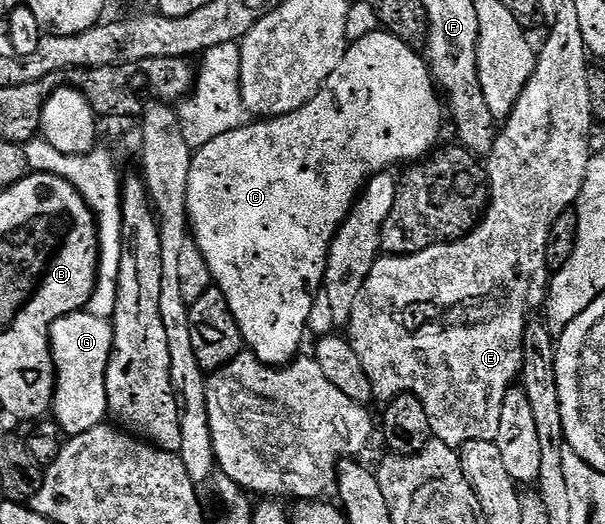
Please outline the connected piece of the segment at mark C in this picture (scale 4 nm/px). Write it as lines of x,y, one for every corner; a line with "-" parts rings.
380,31
365,35
365,39
357,39
350,42
345,51
345,59
337,66
337,71
325,79
321,91
309,99
305,107
293,111
289,115
259,119
254,123
248,123
235,131
228,131
218,135
217,139
206,143
200,149
194,150
191,158
191,171
189,191
187,192
187,210
191,220
191,231
201,255
205,255
205,263
209,263
211,280
218,289
229,299
229,309
239,324
239,330
243,336
244,346
254,353
257,360
272,367
290,365
300,356
299,348
303,345
303,336
308,336
307,320
309,311
313,311
313,303
317,294
323,287
323,276
327,271
327,252
331,250
331,241
335,238
335,232
339,224
347,217
351,206
359,199
364,185
371,180
376,173
390,170
390,165
398,161
414,163
430,154
440,144
439,141
439,116
444,116
445,109
435,102
437,85
433,80
433,74
424,58
419,57
414,48
402,41
390,31

